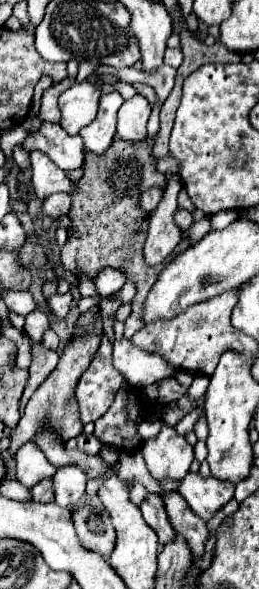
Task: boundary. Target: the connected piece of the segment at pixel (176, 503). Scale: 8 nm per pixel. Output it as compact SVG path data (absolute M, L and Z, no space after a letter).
M176 491L162 495L168 519L178 535L184 535L188 539L188 545L192 547L192 555L198 557L204 553L204 543L208 539L206 523L194 515L194 511L188 507L184 497Z

